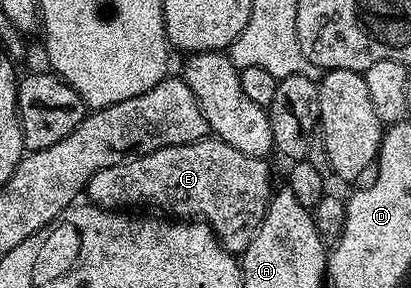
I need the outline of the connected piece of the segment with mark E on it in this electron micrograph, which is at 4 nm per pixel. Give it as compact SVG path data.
M207 138L197 140L194 144L181 144L180 146L168 146L156 150L152 154L144 154L138 156L135 160L126 160L122 164L116 166L108 166L104 170L100 170L95 174L90 181L87 182L84 189L85 195L88 197L89 203L96 204L100 208L108 208L111 210L134 210L137 204L143 204L143 209L154 210L150 208L159 208L159 213L165 214L170 218L201 218L205 223L209 224L211 230L216 234L216 238L225 246L229 252L241 254L246 251L247 246L252 242L252 238L256 234L256 230L260 226L260 222L264 218L264 214L270 205L272 195L272 187L270 188L270 168L267 161L260 157L249 157L248 154L242 154L240 150L226 144L224 141L217 138Z

